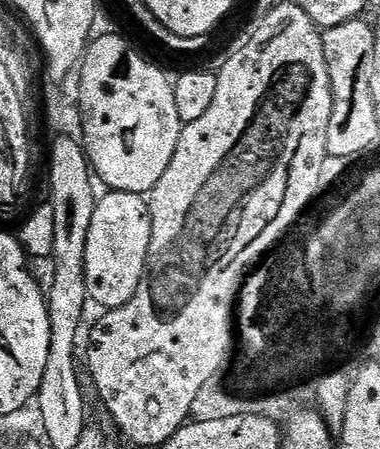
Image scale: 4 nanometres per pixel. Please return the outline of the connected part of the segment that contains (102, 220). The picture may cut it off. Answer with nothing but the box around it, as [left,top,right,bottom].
[85,191,151,311]

